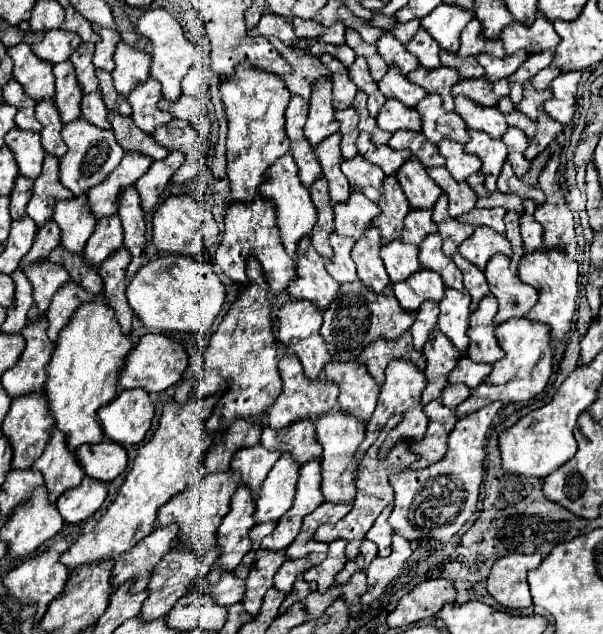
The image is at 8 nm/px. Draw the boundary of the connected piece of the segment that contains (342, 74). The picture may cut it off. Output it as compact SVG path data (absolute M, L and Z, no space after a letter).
M321 56L321 62L331 70L331 82L333 82L333 106L335 110L347 110L353 104L353 98L357 94L357 86L349 80L347 68L333 56Z

